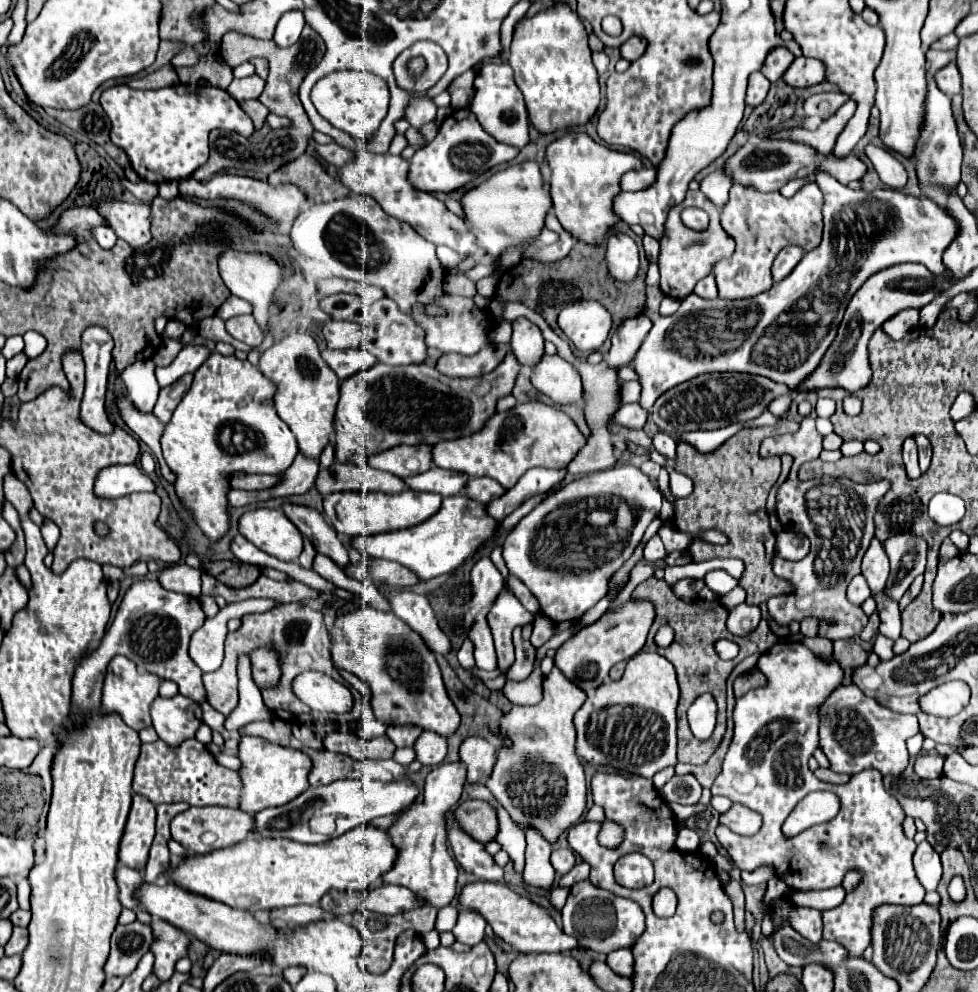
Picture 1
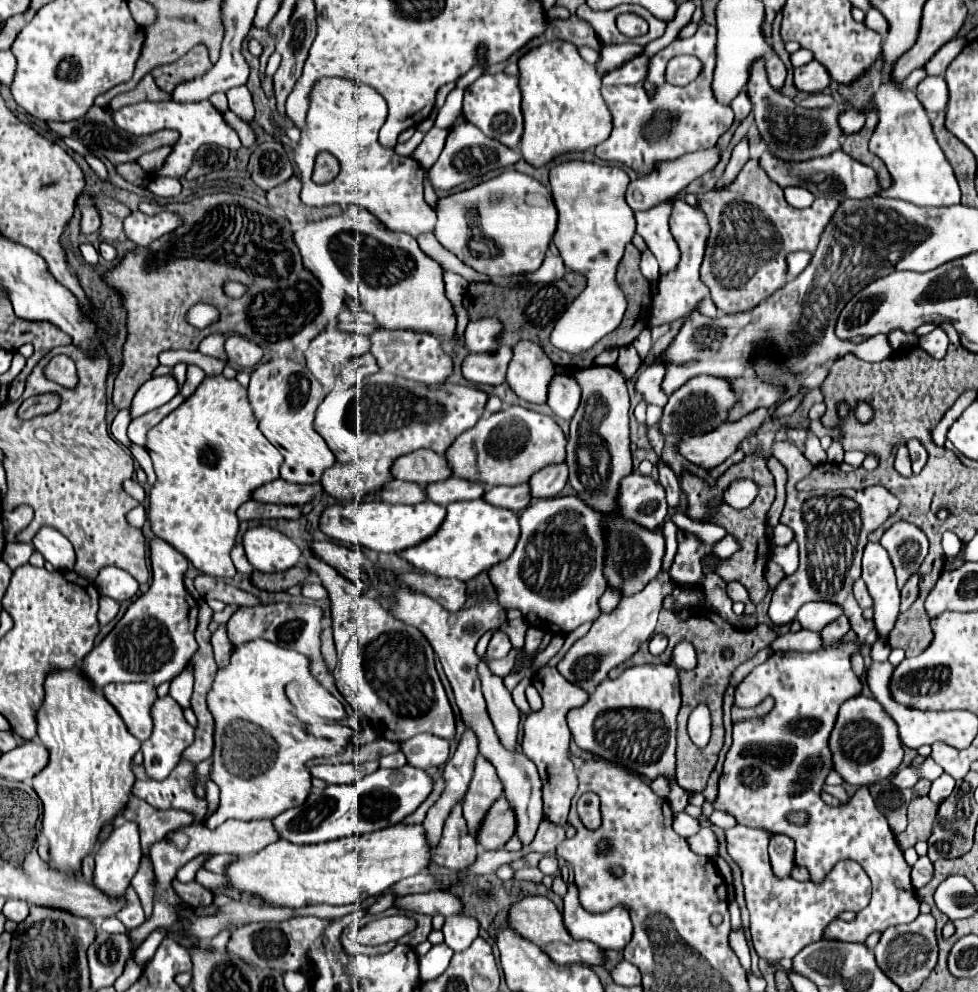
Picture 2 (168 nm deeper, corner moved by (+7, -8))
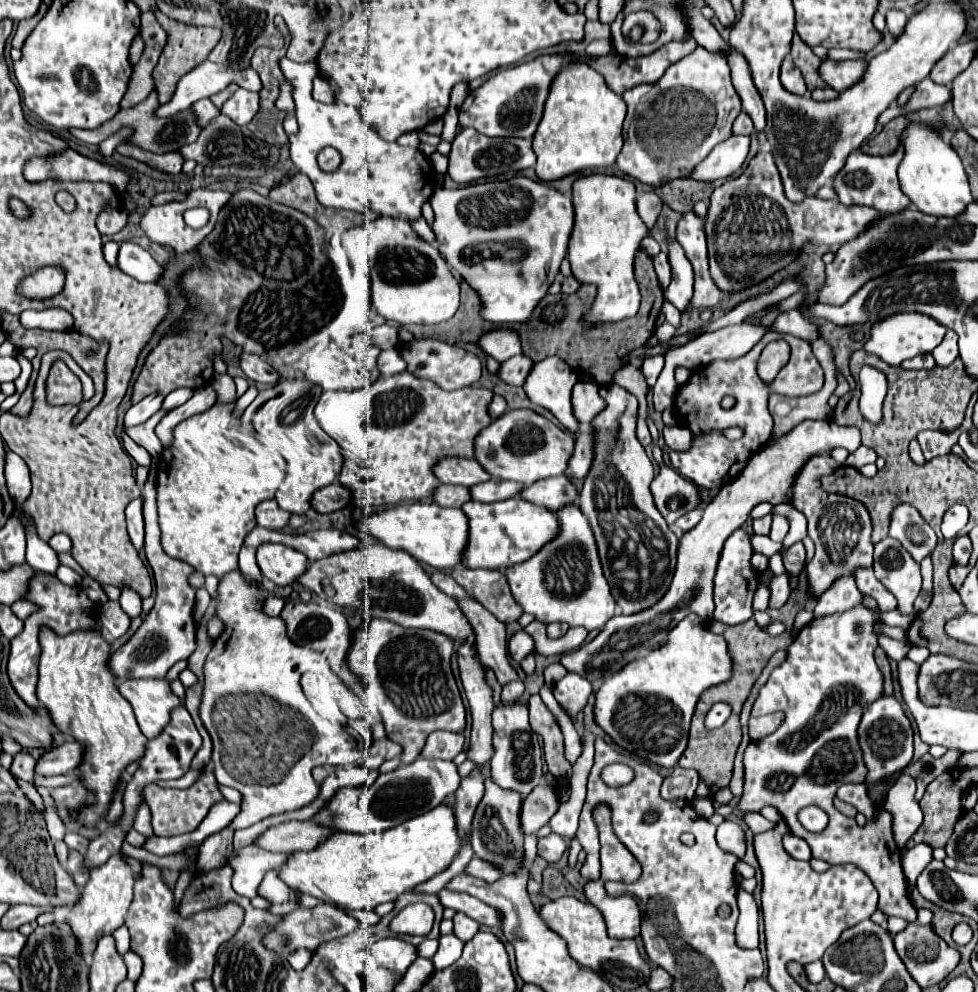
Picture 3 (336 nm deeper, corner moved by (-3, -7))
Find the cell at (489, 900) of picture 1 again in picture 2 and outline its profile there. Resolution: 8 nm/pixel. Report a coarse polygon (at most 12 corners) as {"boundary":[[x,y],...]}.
{"boundary":[[543,896],[507,912],[507,928],[557,964],[603,964],[603,952],[573,940]]}

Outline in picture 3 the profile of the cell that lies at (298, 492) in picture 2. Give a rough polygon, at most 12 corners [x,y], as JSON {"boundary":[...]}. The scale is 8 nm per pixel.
{"boundary":[[341,483],[319,489],[311,505],[317,513],[333,513],[353,499]]}

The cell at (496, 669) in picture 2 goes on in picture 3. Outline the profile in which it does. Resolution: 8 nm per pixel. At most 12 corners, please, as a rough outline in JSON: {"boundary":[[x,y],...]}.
{"boundary":[[523,681],[503,687],[501,701],[515,703],[523,695]]}

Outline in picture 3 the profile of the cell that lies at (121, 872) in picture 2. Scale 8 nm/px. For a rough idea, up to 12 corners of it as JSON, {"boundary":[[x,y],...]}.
{"boundary":[[123,853],[91,871],[65,923],[91,957],[123,925],[133,873]]}

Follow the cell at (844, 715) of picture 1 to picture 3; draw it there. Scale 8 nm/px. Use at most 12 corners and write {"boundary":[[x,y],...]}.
{"boundary":[[883,695],[865,709],[859,745],[867,783],[913,759],[901,703]]}

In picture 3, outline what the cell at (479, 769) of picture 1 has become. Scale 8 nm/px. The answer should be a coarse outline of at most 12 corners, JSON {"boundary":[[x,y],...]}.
{"boundary":[[485,779],[473,851],[503,875],[523,869],[521,797]]}

